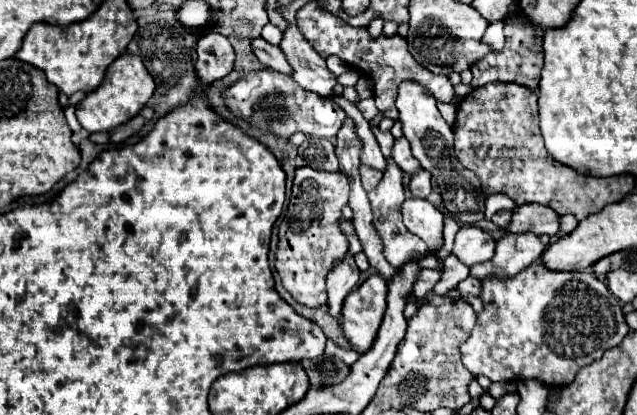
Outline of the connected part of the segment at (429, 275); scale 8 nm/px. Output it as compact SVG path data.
M420 269L420 273L416 275L412 293L416 293L416 297L424 297L426 293L432 291L432 287L434 287L438 281L440 281L440 271L434 271L434 269Z

